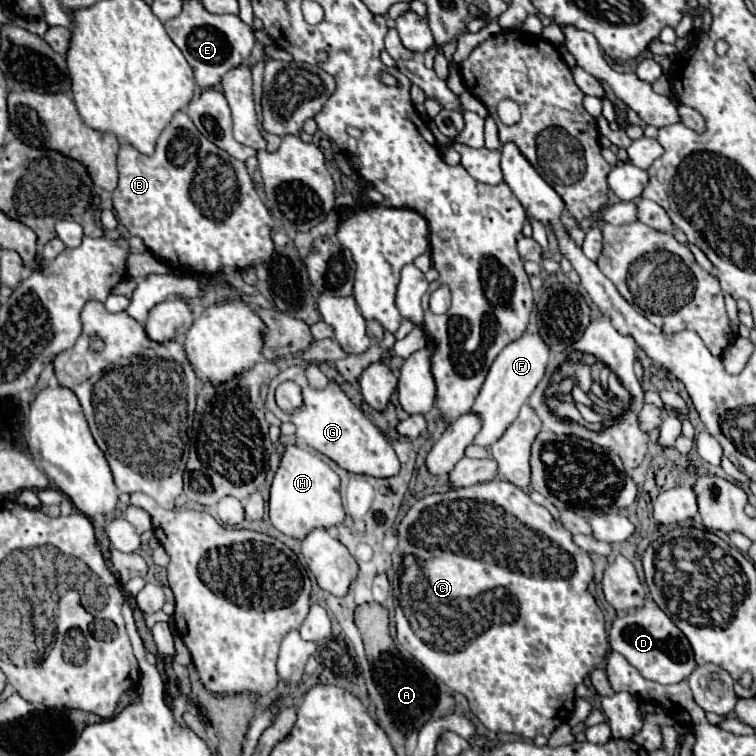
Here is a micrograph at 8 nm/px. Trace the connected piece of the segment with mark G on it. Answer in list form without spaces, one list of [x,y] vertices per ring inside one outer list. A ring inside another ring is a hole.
[[[288,367],[280,371],[280,375],[270,383],[268,399],[266,399],[268,409],[278,415],[282,421],[292,421],[296,425],[296,435],[306,441],[308,447],[324,453],[332,461],[336,461],[342,469],[350,473],[360,473],[360,475],[372,475],[372,477],[392,477],[400,471],[400,461],[390,447],[386,435],[376,427],[372,419],[368,419],[338,387],[336,381],[330,381],[326,389],[318,391],[312,389],[304,377],[302,367]],[[284,381],[294,381],[302,389],[302,407],[296,413],[284,413],[274,399],[274,391],[278,385]]]

